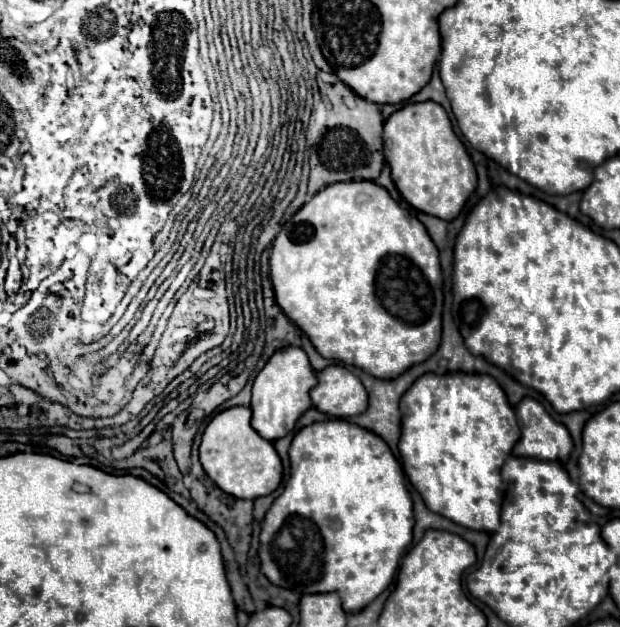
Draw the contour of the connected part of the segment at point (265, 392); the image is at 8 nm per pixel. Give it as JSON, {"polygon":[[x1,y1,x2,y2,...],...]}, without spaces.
{"polygon":[[287,346,287,348,277,350,253,382,253,398,251,398,253,420,251,420,251,426,255,428,255,432,271,442,289,434,295,428,295,422,299,420,299,416,311,408,309,390,315,384,317,384,317,376,309,364,309,358,303,352,303,348]]}

